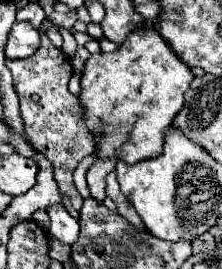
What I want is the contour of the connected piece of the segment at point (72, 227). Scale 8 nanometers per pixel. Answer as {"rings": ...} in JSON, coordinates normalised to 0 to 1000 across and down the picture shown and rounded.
{"rings":[[[266,762],[221,770],[212,799],[230,814],[230,851],[221,851],[230,881],[266,888],[293,911],[320,911],[356,881],[356,829],[293,784],[293,770],[266,770]]]}

